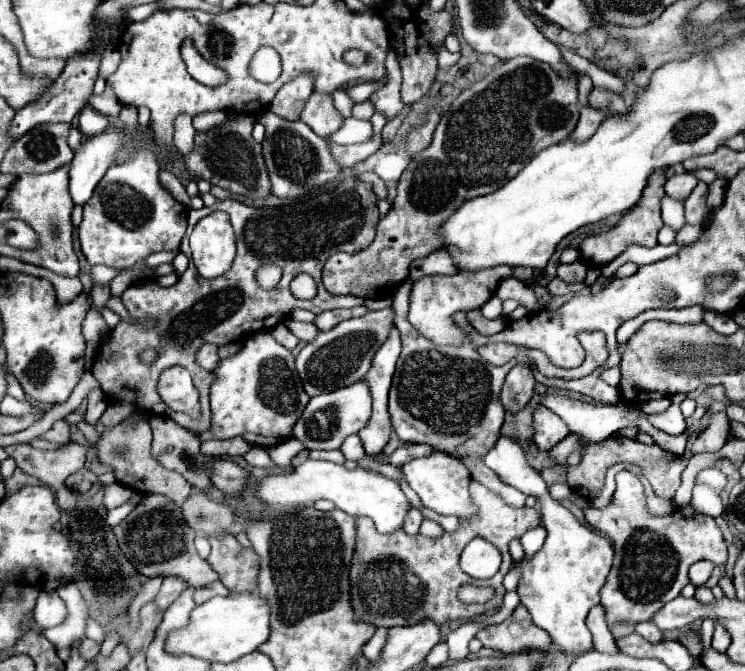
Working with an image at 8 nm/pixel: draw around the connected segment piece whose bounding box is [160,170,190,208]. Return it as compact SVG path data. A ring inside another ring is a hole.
M166 170L160 172L160 178L162 178L162 186L166 186L166 190L170 190L174 194L174 198L178 198L182 204L186 204L190 208L190 196L186 194L180 180L172 172L166 172Z

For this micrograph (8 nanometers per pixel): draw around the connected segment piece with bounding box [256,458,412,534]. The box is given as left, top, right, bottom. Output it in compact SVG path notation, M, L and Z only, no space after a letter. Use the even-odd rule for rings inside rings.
M306 460L298 468L294 468L290 474L276 474L262 480L262 484L256 490L258 498L272 504L274 508L304 508L312 506L316 500L332 500L336 508L344 510L350 516L368 516L374 520L378 532L392 534L404 526L406 514L412 508L410 500L404 496L400 482L386 478L372 470L362 468L346 468L334 462L326 460Z

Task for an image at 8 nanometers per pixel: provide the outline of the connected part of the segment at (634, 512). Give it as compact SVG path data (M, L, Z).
M618 472L616 484L614 502L606 510L588 508L584 514L588 524L606 534L614 546L614 564L600 592L606 620L608 624L638 624L650 620L666 602L680 596L680 590L688 584L688 568L694 562L712 560L714 564L726 564L728 546L714 518L696 514L692 506L678 508L674 514L652 516L646 510L644 488L632 472Z

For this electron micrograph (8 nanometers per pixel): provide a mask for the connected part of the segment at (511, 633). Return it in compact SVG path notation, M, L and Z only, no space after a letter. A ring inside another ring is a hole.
M518 604L514 614L496 626L482 628L476 638L492 650L502 654L516 654L522 650L548 650L552 646L550 636L538 628L524 604Z

